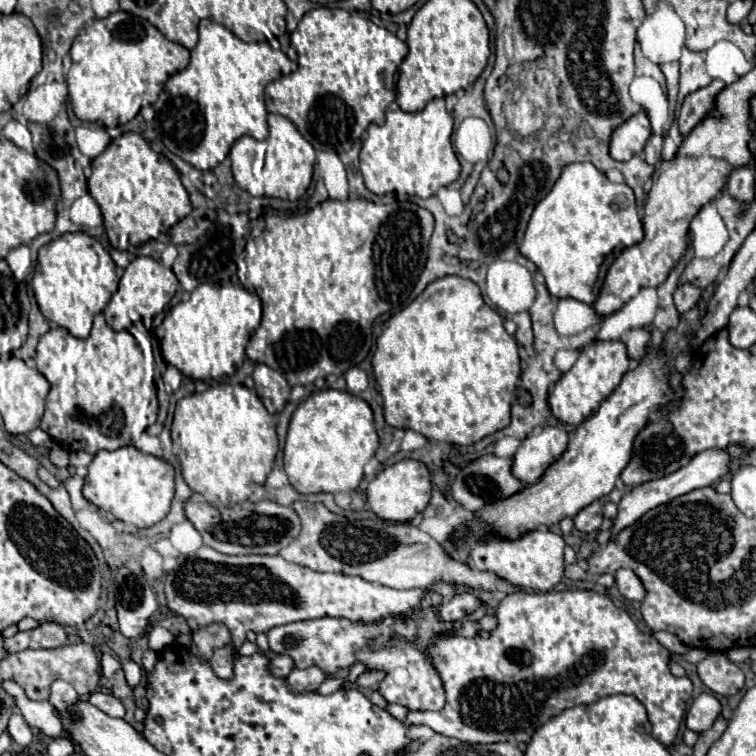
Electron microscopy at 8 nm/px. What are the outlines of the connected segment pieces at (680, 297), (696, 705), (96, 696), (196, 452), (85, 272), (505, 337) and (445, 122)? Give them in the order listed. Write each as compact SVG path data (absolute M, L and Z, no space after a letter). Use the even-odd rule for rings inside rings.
M686 282L686 284L680 284L678 290L674 292L674 304L676 304L678 312L682 314L682 312L694 308L698 304L700 296L702 296L702 288L698 288L696 284Z
M700 694L694 698L690 710L686 712L686 728L692 732L704 732L720 716L720 702L712 694Z
M94 692L88 698L90 704L94 704L96 708L100 708L102 712L106 712L108 716L116 716L116 718L124 718L124 706L118 698L114 698L112 694L102 694L102 692Z
M214 384L204 392L178 400L172 422L172 442L190 490L222 506L242 504L258 486L264 486L278 452L272 416L256 392L242 384Z
M84 232L62 234L58 240L40 248L32 288L40 312L48 320L66 328L76 338L88 338L92 318L104 310L118 288L116 264L96 238Z
M448 276L448 278L440 278L436 282L430 282L426 286L426 290L410 304L406 306L402 312L394 314L382 328L382 334L376 340L376 352L372 356L372 368L374 368L374 378L380 386L382 398L384 398L384 418L390 426L394 428L410 428L422 436L426 436L428 440L436 440L436 442L450 442L450 444L474 444L478 440L482 440L488 434L494 434L498 430L502 430L504 426L510 424L510 402L514 398L516 392L516 380L520 378L520 356L518 356L518 342L504 330L502 324L502 316L492 310L480 294L480 288L468 280L468 278L460 278L460 276Z
M434 98L420 112L404 112L400 108L386 110L386 124L368 126L368 136L360 150L360 172L370 192L384 196L388 192L410 194L420 198L434 196L460 176L460 164L452 150L452 116L442 98Z

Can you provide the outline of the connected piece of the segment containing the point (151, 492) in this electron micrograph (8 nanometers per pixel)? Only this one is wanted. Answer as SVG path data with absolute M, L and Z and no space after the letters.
M132 444L122 446L114 452L102 450L88 466L88 476L84 480L84 498L96 504L102 512L122 520L124 524L148 528L164 520L170 512L170 502L174 498L174 468L164 458L144 454Z

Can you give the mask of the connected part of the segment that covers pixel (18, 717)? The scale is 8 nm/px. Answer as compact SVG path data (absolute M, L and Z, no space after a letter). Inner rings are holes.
M14 710L12 716L10 716L8 732L10 732L10 736L14 738L14 742L20 744L20 746L30 746L32 740L34 740L34 736L32 736L32 728L24 722L22 714L16 712L16 710Z

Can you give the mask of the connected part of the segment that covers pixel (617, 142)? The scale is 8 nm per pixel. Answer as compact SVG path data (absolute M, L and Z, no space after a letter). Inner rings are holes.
M638 112L624 120L610 134L610 156L614 160L630 160L634 154L642 154L644 142L650 138L652 128L646 112Z

